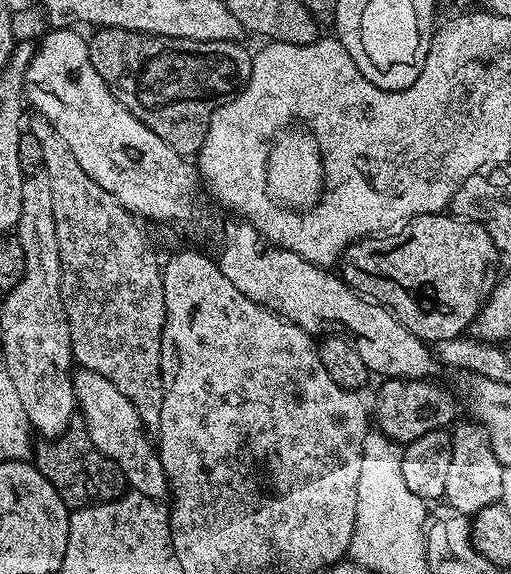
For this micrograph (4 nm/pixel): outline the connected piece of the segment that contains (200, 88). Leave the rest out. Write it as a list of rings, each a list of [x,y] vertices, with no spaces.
[[[103,27],[89,36],[90,60],[100,73],[104,85],[141,123],[148,125],[160,141],[172,145],[184,157],[197,156],[204,145],[212,113],[234,98],[250,79],[251,52],[242,48],[241,42],[188,41],[163,35],[149,35],[143,31],[129,31],[119,27]]]

